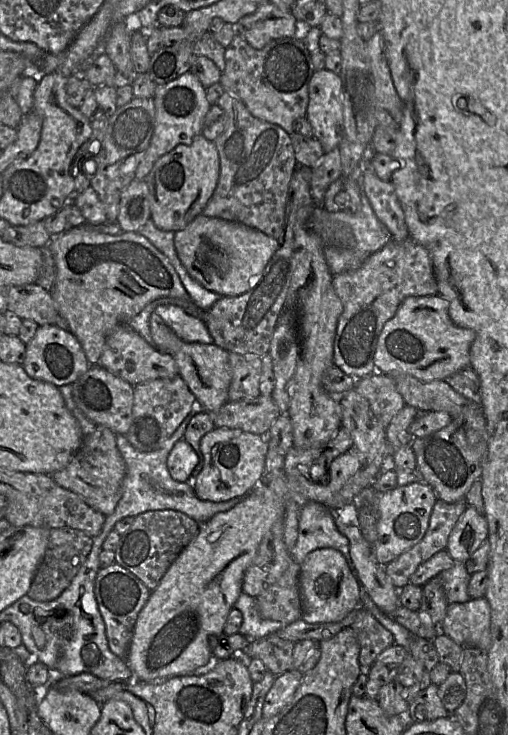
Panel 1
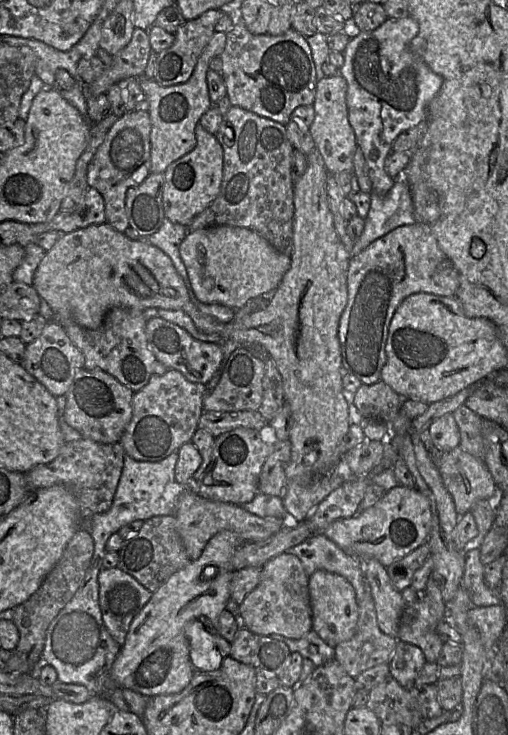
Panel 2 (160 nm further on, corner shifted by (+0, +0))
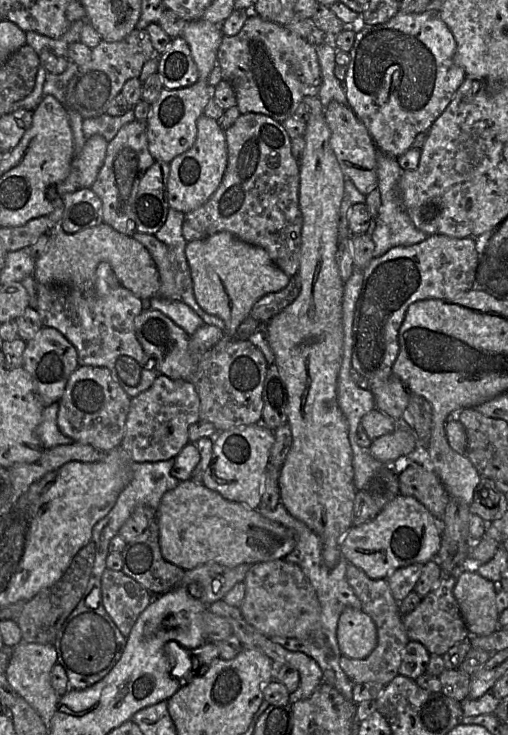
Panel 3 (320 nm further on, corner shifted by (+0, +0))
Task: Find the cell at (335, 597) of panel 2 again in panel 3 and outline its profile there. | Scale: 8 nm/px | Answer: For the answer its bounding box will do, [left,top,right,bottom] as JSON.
[337,607,378,659]

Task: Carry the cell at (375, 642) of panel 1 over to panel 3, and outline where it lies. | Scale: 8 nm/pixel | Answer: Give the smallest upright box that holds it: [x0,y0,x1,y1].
[339,563,410,686]

